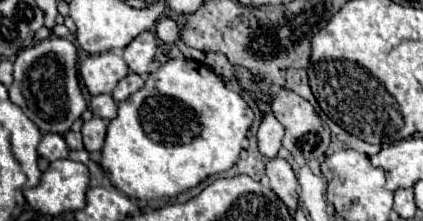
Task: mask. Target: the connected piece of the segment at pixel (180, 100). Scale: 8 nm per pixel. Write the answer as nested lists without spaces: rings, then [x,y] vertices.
[[[170,59],[158,71],[148,75],[140,91],[118,105],[118,115],[108,123],[100,165],[112,185],[132,199],[176,197],[196,187],[206,177],[228,171],[236,163],[252,119],[254,113],[248,103],[238,93],[226,89],[224,81],[204,63]]]

